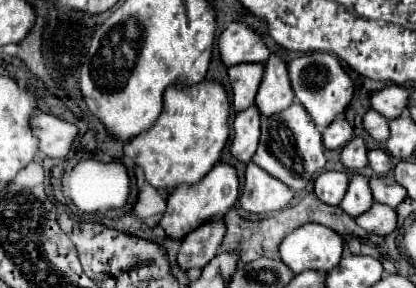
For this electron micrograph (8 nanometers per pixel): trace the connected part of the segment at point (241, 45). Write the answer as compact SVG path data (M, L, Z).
M234 21L230 23L218 41L222 61L232 67L238 63L256 63L266 61L270 51L264 43L264 37L254 31L250 25Z

